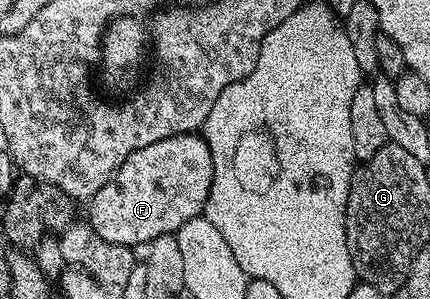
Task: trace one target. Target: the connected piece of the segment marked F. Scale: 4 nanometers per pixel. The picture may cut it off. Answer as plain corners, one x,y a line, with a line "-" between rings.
196,132
178,134
170,138
162,138
162,142
150,142
150,146
142,146
134,150
118,166
118,170
87,201
88,216
86,223
102,238
111,244
121,244
133,250
148,245
154,238
162,238
175,234
188,220
199,217
205,211
204,203
209,203
214,192
216,166
214,154
208,148
203,135

